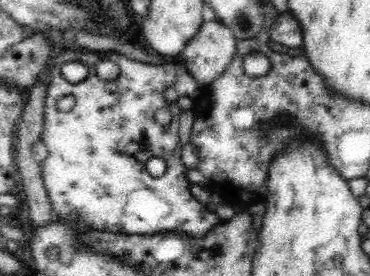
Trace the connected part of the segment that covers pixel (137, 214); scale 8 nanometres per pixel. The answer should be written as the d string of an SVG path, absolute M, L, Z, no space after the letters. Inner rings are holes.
M68 49L63 55L53 59L51 68L42 78L46 85L44 104L43 132L40 139L46 146L48 155L41 161L41 175L44 188L47 190L52 204L52 214L59 220L73 220L86 229L102 232L154 235L159 231L183 231L190 237L202 237L219 223L217 215L210 206L201 204L191 193L186 176L188 170L183 160L179 137L179 117L182 111L173 99L175 79L178 67L171 60L164 60L161 64L143 63L123 57L120 53L81 53L81 49ZM101 60L113 61L119 66L119 76L115 81L99 79L96 67ZM68 61L81 61L89 68L89 76L85 81L71 85L61 72L61 67ZM64 96L73 96L75 106L69 111L61 111L57 103ZM160 109L171 112L172 121L162 125L155 120L155 113ZM147 141L149 151L141 151L140 144ZM151 157L161 157L165 160L166 170L158 178L147 172L145 163Z

